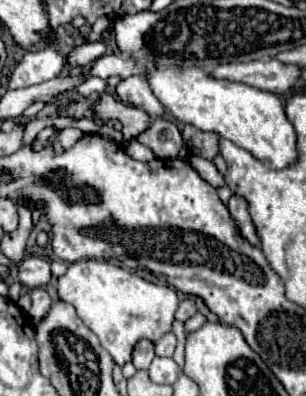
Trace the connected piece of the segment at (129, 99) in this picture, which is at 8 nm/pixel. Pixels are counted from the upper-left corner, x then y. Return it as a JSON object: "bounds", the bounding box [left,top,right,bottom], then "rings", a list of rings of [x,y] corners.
{"bounds":[116,75,164,119],"rings":[[[136,75],[126,77],[124,83],[116,85],[116,95],[120,97],[122,103],[128,103],[128,105],[134,105],[134,107],[140,107],[140,109],[148,111],[152,119],[164,113],[164,107],[154,97],[148,81],[142,79],[142,77],[136,77]]]}

